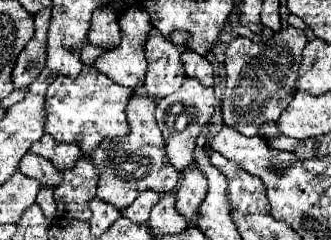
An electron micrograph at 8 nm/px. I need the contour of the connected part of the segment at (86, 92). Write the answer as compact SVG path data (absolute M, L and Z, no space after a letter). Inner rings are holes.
M83 66L77 78L57 76L45 94L45 134L57 142L77 144L83 156L91 156L101 140L121 138L129 134L125 106L133 90L115 84L109 76L97 72L93 66Z

